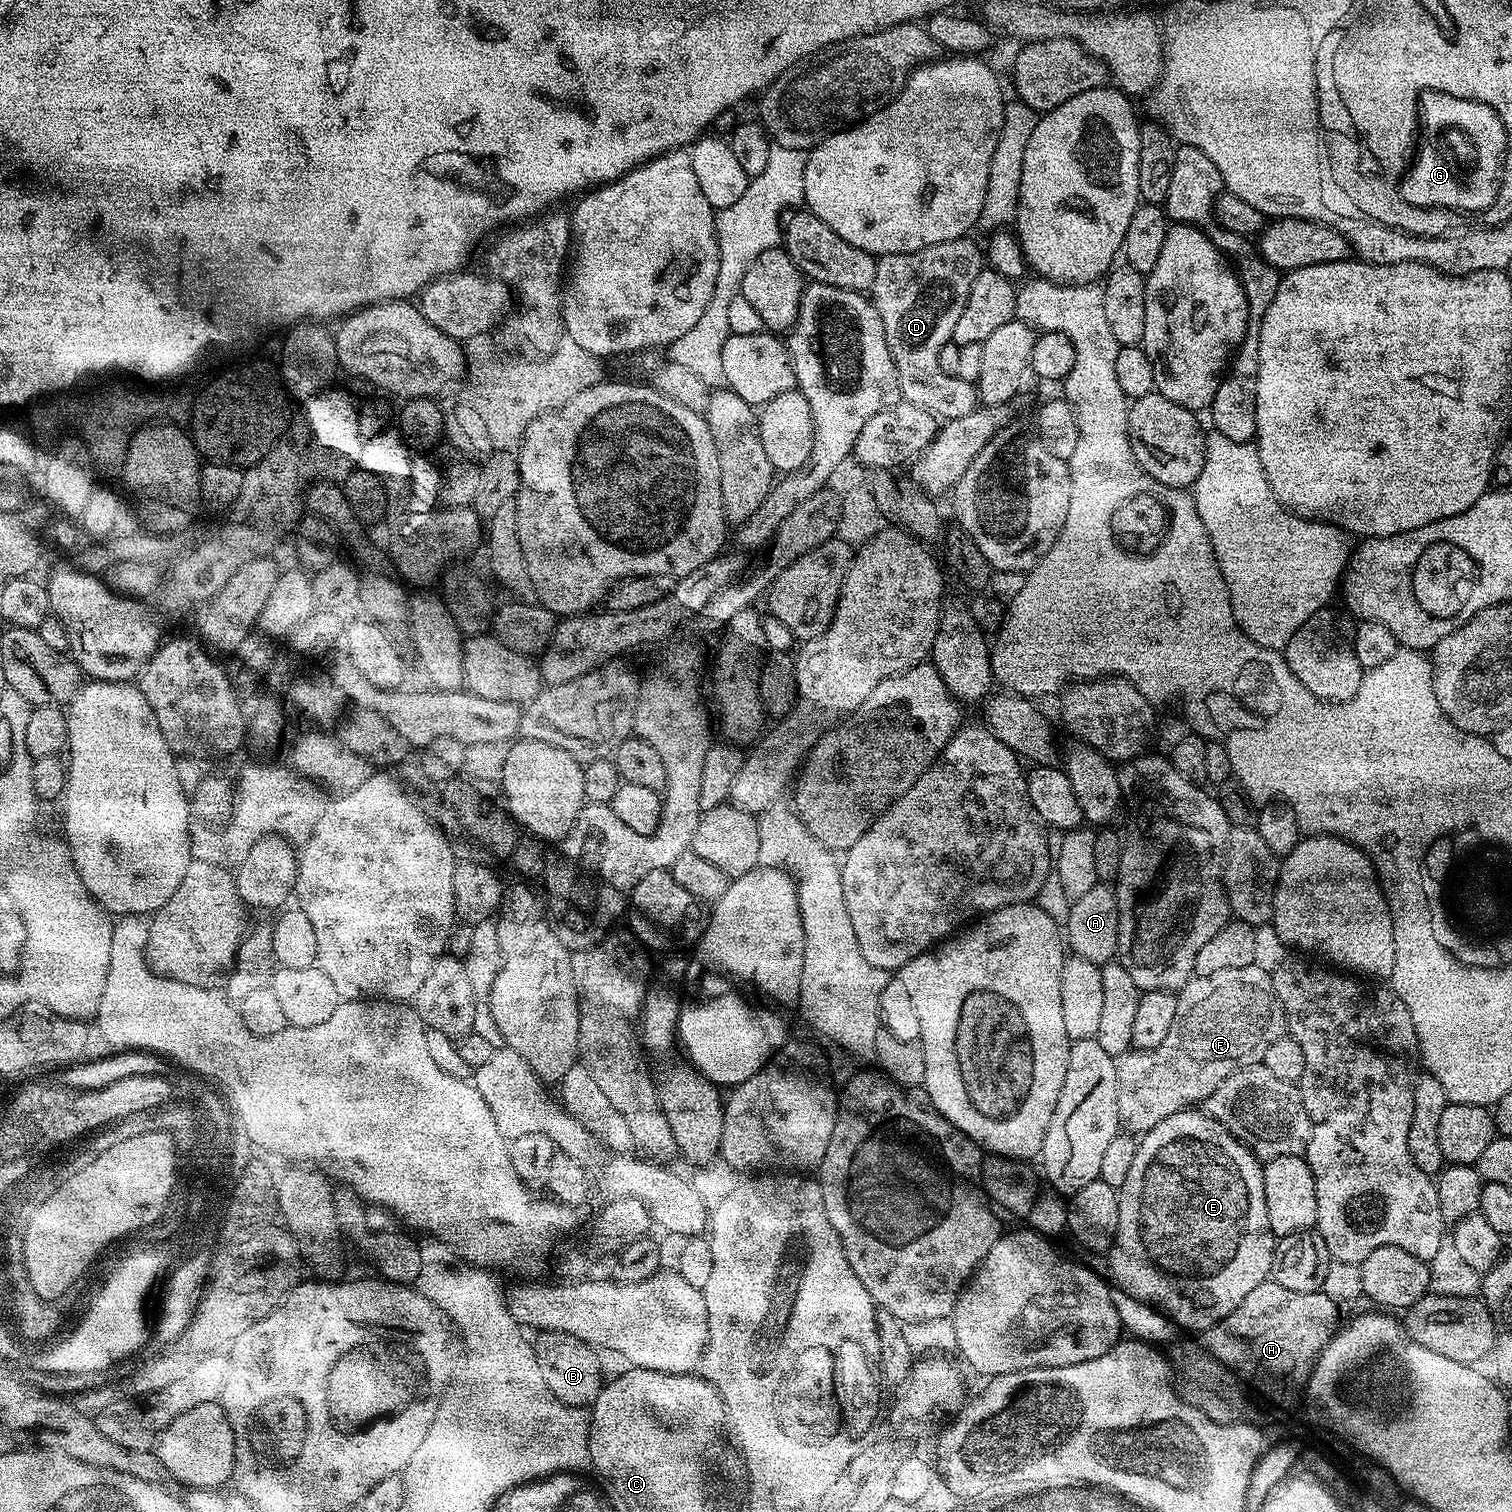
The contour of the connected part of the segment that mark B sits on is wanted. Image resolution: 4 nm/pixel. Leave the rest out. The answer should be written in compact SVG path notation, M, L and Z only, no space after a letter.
M536 1332L532 1349L542 1382L546 1382L550 1394L554 1394L558 1402L579 1408L588 1408L595 1402L606 1383L606 1375L600 1369L601 1353L597 1349L565 1332Z

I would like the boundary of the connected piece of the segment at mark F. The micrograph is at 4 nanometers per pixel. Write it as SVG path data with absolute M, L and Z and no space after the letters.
M1257 964L1242 966L1242 970L1221 970L1220 973L1209 976L1193 975L1192 979L1184 983L1183 988L1179 989L1176 1001L1178 1002L1178 1011L1174 1013L1174 1023L1170 1026L1170 1031L1166 1033L1166 1039L1160 1045L1154 1046L1154 1050L1142 1050L1141 1052L1129 1050L1116 1060L1118 1118L1120 1119L1120 1127L1125 1132L1133 1134L1149 1132L1154 1130L1154 1126L1158 1126L1158 1122L1162 1122L1162 1118L1170 1118L1170 1114L1199 1105L1210 1094L1214 1094L1214 1090L1218 1090L1218 1086L1222 1086L1222 1082L1231 1072L1236 1072L1240 1068L1249 1068L1251 1064L1261 1063L1268 1047L1273 1042L1278 1042L1278 1038L1286 1035L1288 1023L1284 1017L1282 1006L1278 1002L1278 994L1272 985L1272 973L1262 970Z

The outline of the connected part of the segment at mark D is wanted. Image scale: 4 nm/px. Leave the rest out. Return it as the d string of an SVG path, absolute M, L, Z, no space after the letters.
M968 236L950 242L938 242L938 246L926 246L922 250L914 250L906 254L881 256L876 261L870 299L882 318L884 337L894 358L894 366L898 370L901 397L941 421L962 418L978 406L975 384L966 382L961 376L942 374L938 366L938 350L942 350L942 346L951 341L954 325L962 315L962 306L966 306L970 286L974 286L974 278L978 278L984 267L986 267L986 256L981 245L979 248Z

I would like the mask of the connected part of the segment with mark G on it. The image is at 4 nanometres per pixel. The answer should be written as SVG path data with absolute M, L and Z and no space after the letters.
M1428 88L1420 93L1418 101L1418 147L1409 166L1409 174L1400 181L1400 200L1409 209L1453 208L1456 212L1483 213L1492 207L1496 201L1496 191L1500 189L1500 170L1504 163L1504 153L1509 147L1508 136L1509 129L1505 128L1502 118L1489 104Z

